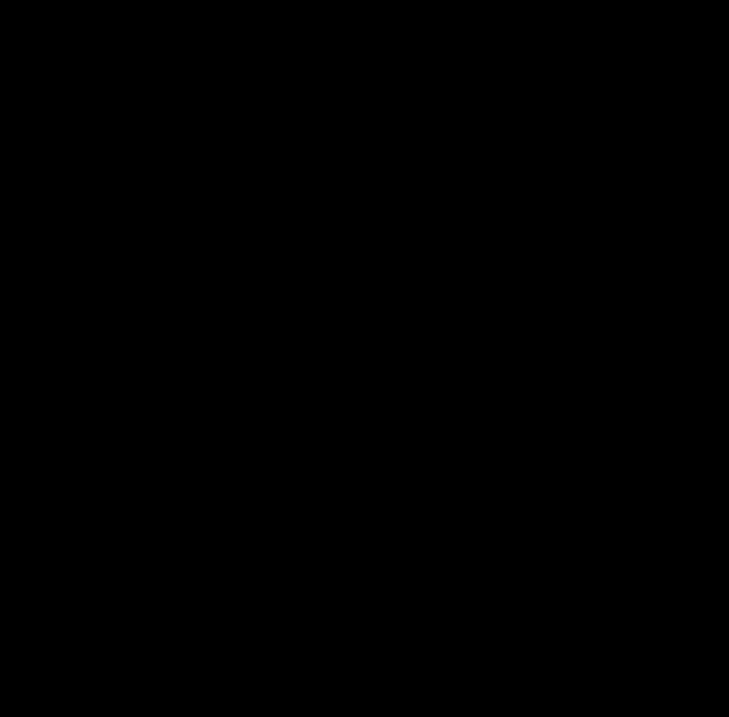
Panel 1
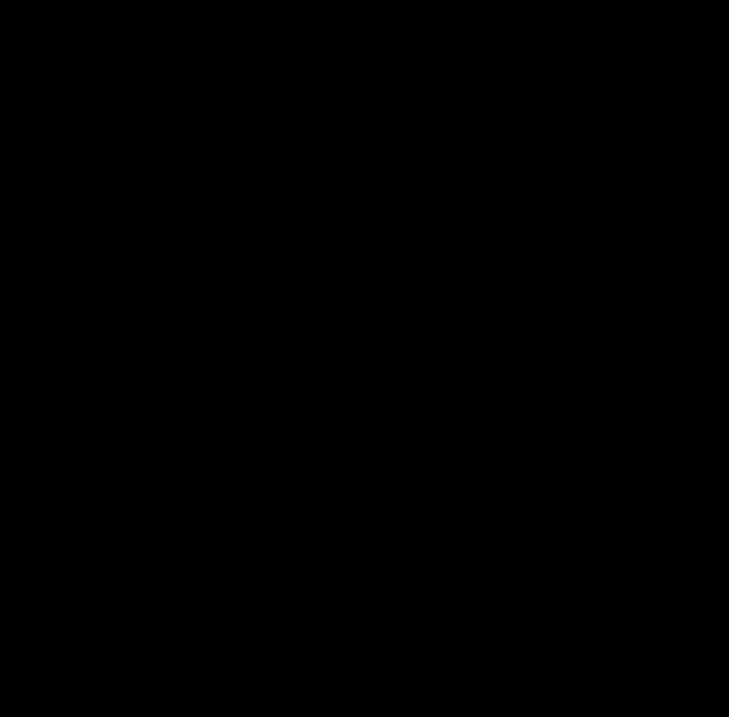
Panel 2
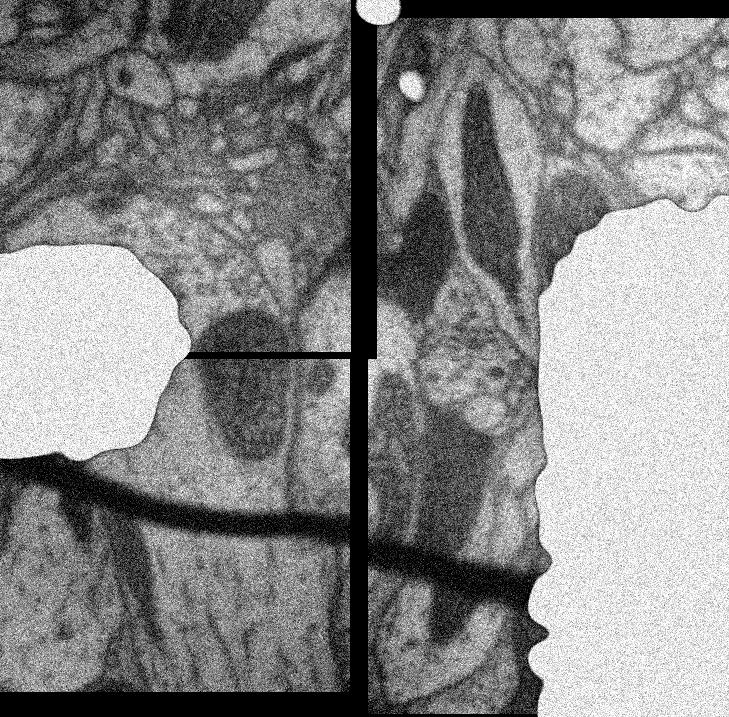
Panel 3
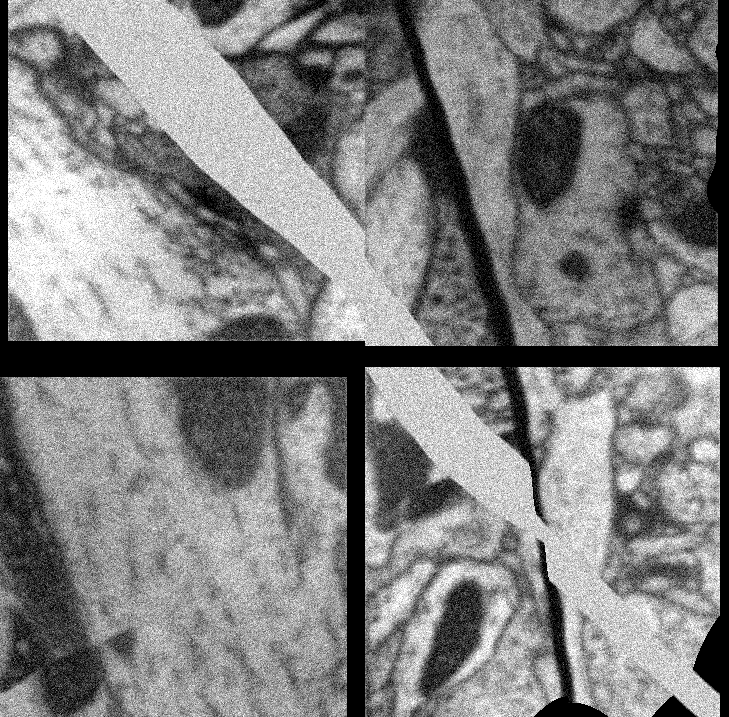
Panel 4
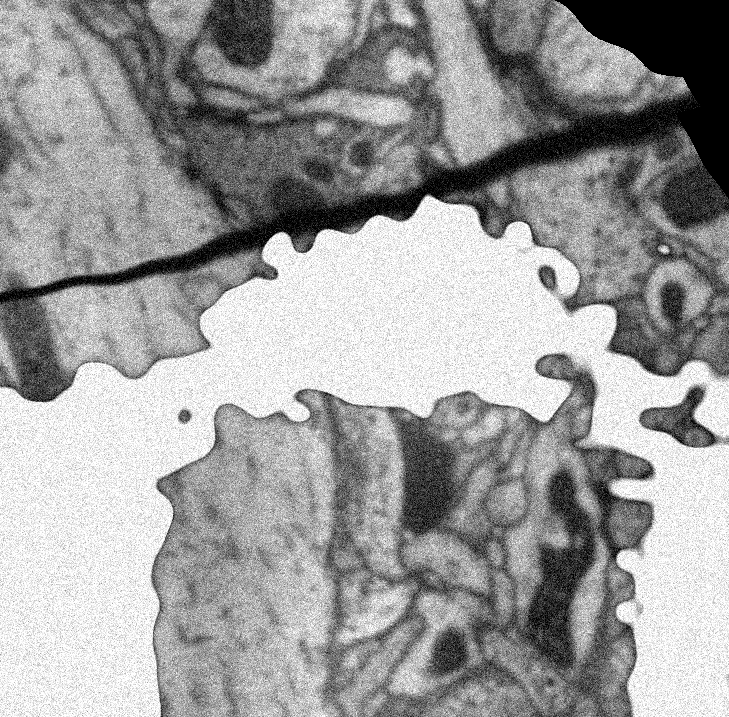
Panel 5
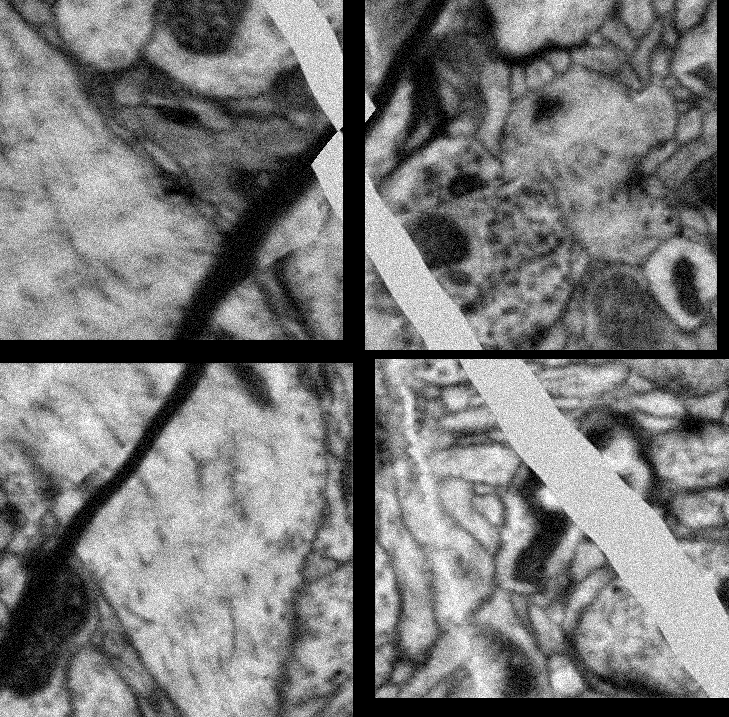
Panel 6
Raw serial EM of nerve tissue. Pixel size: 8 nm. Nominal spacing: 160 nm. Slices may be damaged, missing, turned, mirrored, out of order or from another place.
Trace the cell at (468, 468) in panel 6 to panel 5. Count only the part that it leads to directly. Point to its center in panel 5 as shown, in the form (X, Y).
(506, 503)

